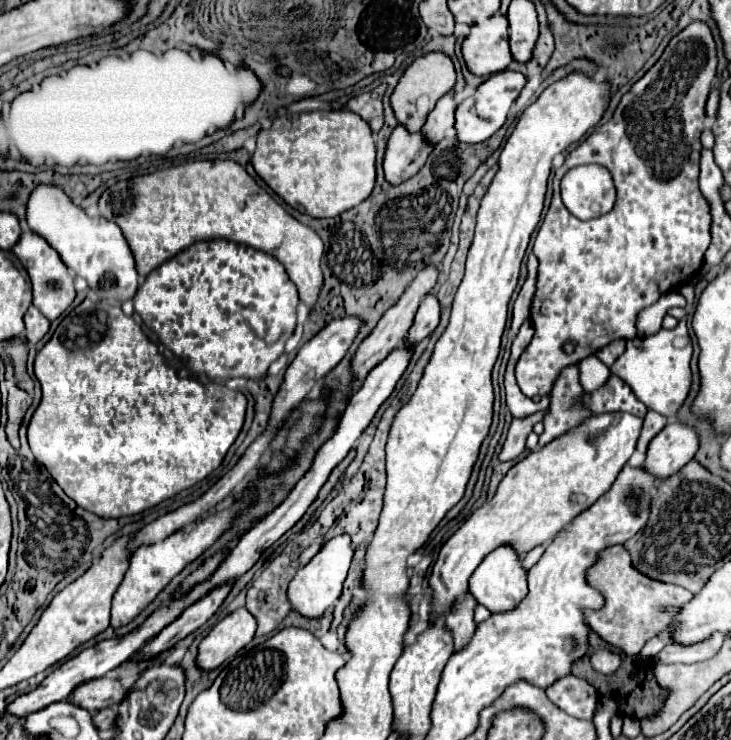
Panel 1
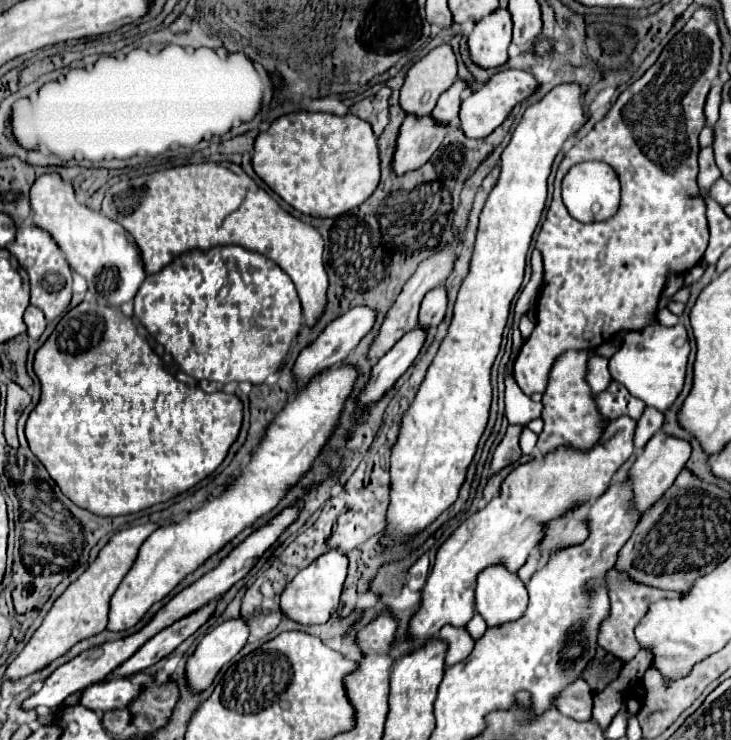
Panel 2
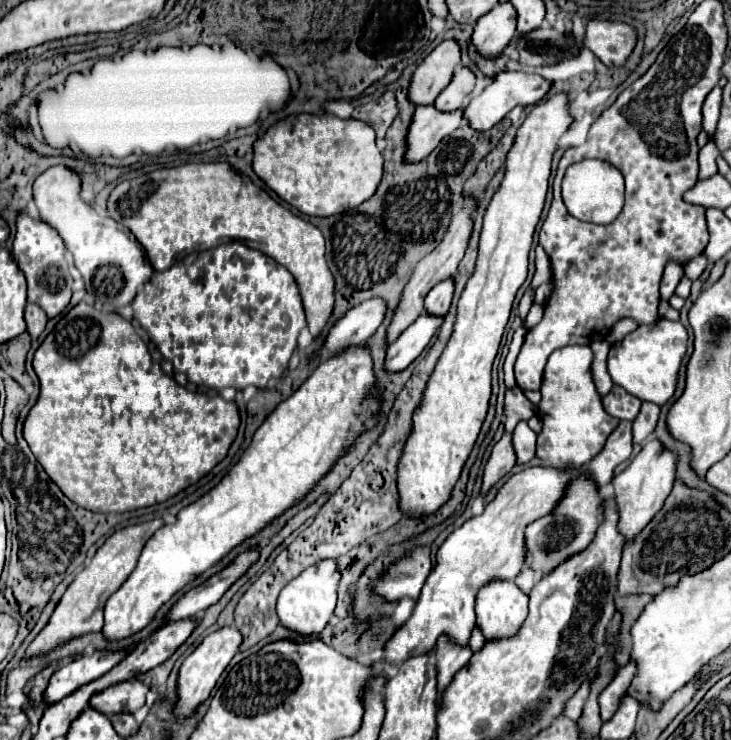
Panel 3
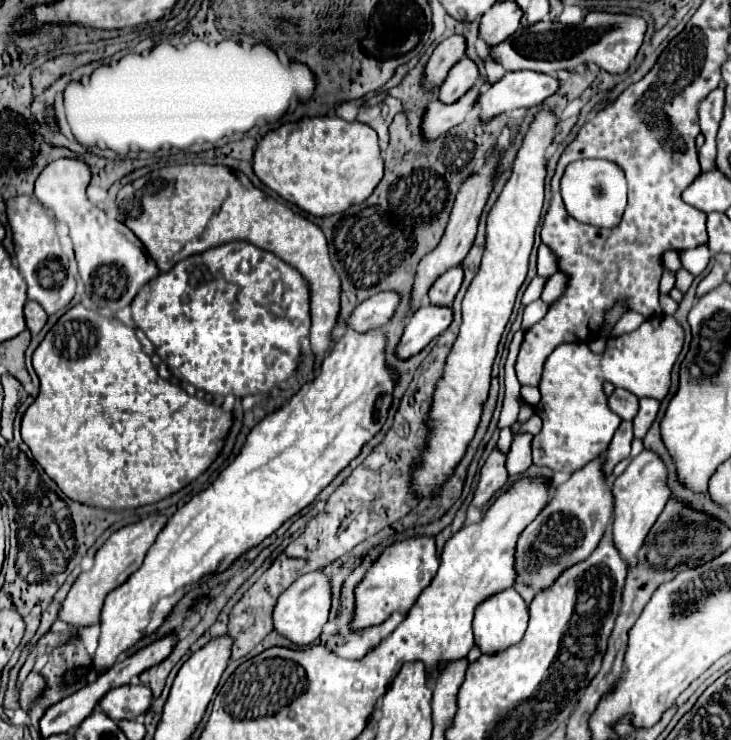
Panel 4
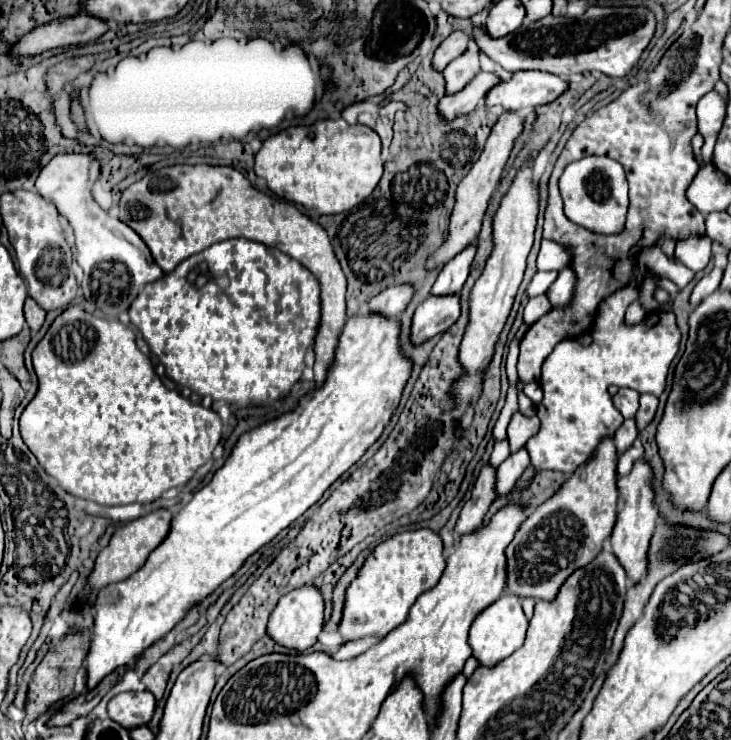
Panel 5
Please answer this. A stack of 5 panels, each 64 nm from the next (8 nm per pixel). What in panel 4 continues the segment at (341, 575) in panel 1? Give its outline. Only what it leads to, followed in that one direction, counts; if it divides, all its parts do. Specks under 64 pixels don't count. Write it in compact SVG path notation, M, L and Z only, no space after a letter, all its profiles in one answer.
M324 568L306 572L288 590L280 594L278 604L274 608L274 628L296 644L304 644L304 646L312 644L320 636L324 624L328 622L330 608L332 608L332 588Z

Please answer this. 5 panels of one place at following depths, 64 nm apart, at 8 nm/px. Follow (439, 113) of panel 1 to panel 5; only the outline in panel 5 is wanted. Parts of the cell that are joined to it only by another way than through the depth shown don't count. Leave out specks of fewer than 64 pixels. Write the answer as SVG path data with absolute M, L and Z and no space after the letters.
M470 44L468 50L456 58L448 68L444 70L444 80L446 80L446 96L452 96L460 92L464 86L472 82L472 78L480 72L480 60L478 60L478 46Z

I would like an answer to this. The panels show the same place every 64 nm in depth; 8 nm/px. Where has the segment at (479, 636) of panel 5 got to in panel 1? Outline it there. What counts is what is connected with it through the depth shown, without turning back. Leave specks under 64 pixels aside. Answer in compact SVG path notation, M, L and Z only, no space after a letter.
M502 544L502 546L494 548L468 580L470 592L474 594L478 604L484 604L490 612L502 612L502 610L514 608L516 602L520 602L522 596L528 592L526 570L524 570L522 562L524 562L524 554L520 554L512 544Z

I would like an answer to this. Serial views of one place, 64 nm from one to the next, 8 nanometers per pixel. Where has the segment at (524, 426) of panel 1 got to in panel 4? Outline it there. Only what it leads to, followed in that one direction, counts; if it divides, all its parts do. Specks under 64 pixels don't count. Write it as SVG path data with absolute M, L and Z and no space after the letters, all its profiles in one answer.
M498 448L492 450L492 454L488 456L486 464L482 466L482 474L480 474L480 482L478 488L474 492L474 504L484 508L486 502L492 498L492 494L496 490L500 490L506 480L508 480L508 470L506 470L506 454Z

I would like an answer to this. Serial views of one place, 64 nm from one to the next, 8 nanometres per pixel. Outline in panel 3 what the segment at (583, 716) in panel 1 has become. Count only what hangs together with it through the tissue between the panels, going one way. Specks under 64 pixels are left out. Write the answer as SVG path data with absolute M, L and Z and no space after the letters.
M584 682L572 696L570 700L566 702L564 706L564 716L572 718L572 720L578 720L582 716L582 710L584 710L584 704L588 700L588 694L590 694L590 686Z

